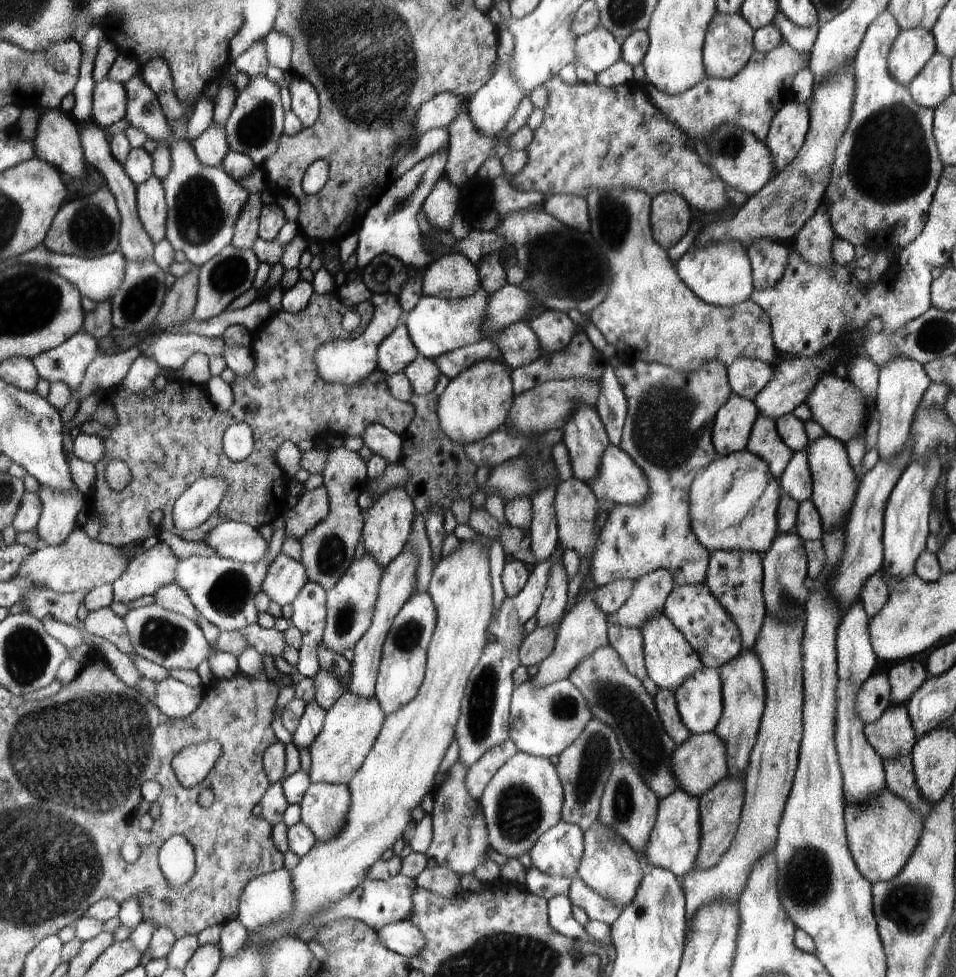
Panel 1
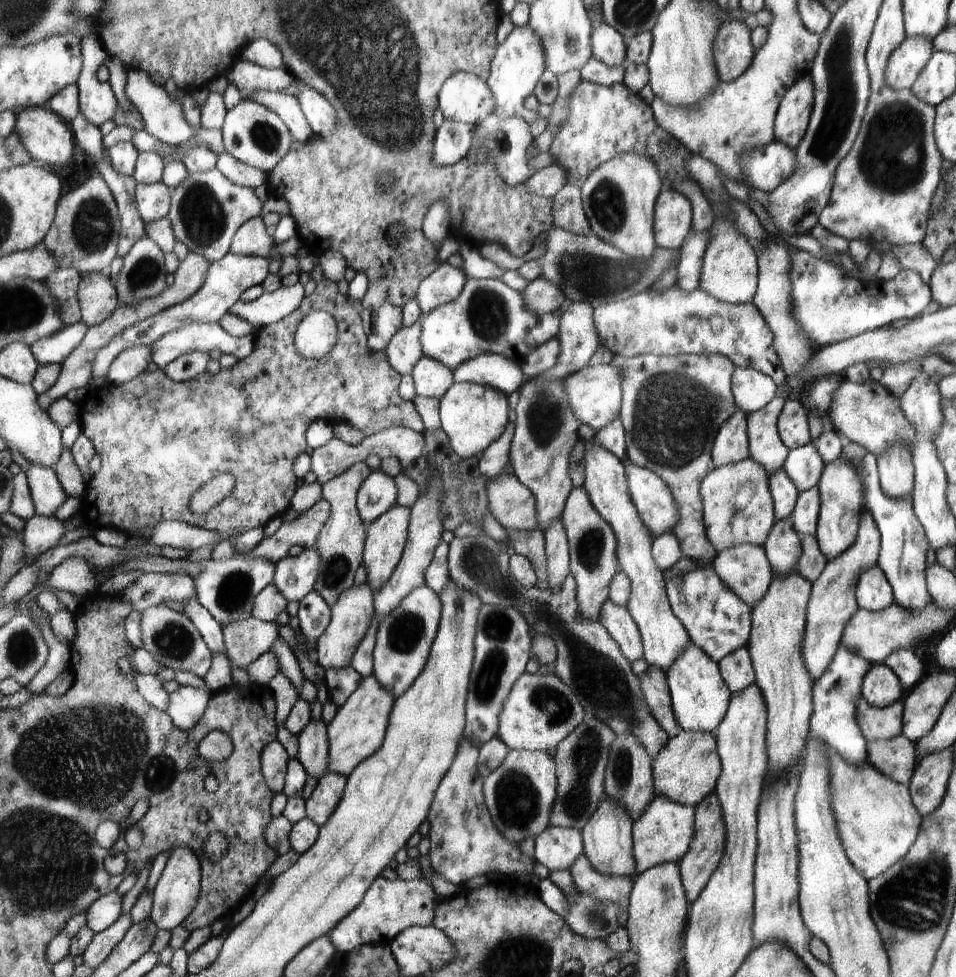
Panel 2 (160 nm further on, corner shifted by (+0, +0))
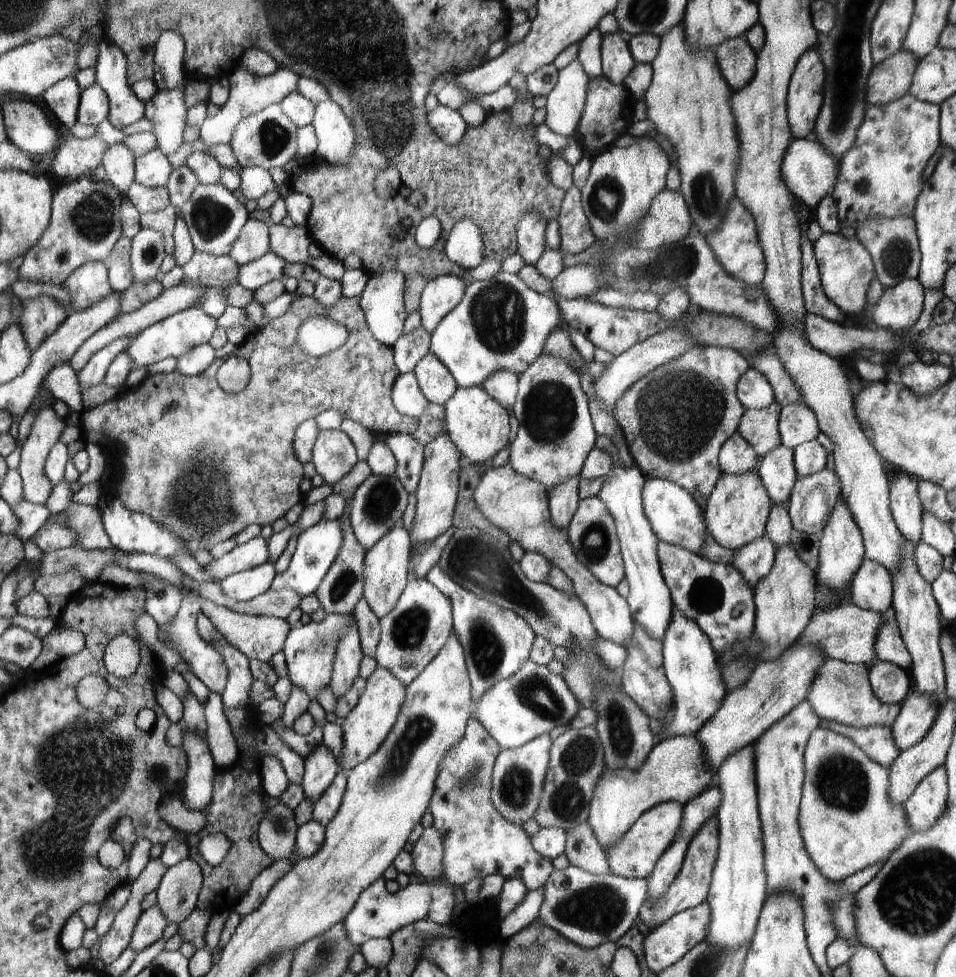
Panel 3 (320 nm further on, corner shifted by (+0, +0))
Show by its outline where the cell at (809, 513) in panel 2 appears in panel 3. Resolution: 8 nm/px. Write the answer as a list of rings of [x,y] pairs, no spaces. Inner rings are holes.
[[[832,470],[798,478],[786,503],[793,529],[822,538],[831,512],[841,497],[841,482]]]

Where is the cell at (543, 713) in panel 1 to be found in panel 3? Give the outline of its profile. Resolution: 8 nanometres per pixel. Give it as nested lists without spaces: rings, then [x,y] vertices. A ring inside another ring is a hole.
[[[528,660],[514,676],[506,678],[492,686],[476,704],[475,719],[478,719],[483,727],[495,738],[501,750],[516,749],[527,745],[528,742],[542,735],[549,735],[556,726],[568,728],[572,721],[579,716],[580,708],[583,706],[575,698],[574,692],[570,690],[563,678],[553,674],[546,665],[540,666]]]

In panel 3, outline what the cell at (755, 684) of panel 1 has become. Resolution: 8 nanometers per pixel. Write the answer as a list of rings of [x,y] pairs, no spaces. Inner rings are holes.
[[[748,744],[728,756],[715,773],[715,783],[722,792],[722,802],[716,812],[719,823],[719,857],[712,870],[712,882],[706,901],[710,910],[706,940],[712,946],[720,946],[720,950],[736,950],[744,944],[750,944],[768,898],[754,745]]]

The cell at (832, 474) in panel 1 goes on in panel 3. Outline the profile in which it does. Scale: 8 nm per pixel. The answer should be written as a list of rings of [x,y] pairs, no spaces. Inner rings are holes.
[[[840,499],[834,506],[819,541],[819,568],[816,573],[818,584],[826,586],[828,590],[832,590],[836,594],[846,596],[844,600],[849,600],[852,596],[850,594],[852,578],[855,578],[856,574],[859,573],[865,557],[866,551],[864,550],[862,532],[859,531],[859,526],[855,522],[850,508],[846,506],[843,499]]]

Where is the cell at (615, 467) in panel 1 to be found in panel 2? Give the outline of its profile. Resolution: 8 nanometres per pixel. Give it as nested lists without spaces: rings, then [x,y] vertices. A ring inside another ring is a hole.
[[[623,460],[629,492],[647,529],[654,538],[672,533],[681,518],[672,490],[655,471],[628,461]]]

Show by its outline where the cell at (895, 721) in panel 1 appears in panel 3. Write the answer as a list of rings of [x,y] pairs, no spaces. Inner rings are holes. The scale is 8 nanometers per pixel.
[[[830,658],[824,662],[826,664],[820,666],[822,670],[820,674],[816,674],[816,680],[812,682],[811,692],[806,700],[811,703],[815,714],[822,721],[834,721],[856,728],[895,725],[896,718],[902,712],[901,704],[887,705],[876,698],[868,678],[869,666]]]

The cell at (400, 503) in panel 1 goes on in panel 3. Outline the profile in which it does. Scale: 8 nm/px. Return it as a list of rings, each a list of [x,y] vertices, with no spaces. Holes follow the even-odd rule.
[[[402,523],[396,524],[392,530],[388,530],[388,534],[384,534],[380,538],[380,542],[376,542],[376,546],[372,546],[370,549],[366,548],[362,574],[362,594],[378,619],[386,616],[396,606],[396,602],[399,602],[407,587],[411,575],[411,553],[411,538]]]

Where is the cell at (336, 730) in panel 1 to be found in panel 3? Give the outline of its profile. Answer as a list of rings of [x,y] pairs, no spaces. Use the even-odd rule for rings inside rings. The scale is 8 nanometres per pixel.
[[[376,668],[376,671],[366,679],[366,687],[360,694],[356,706],[348,712],[348,716],[341,719],[341,724],[339,724],[343,742],[338,762],[344,772],[355,769],[356,766],[368,761],[368,758],[372,757],[372,754],[375,754],[376,750],[379,750],[380,746],[387,741],[388,734],[398,721],[406,693],[407,687],[404,686],[404,683],[384,668]]]

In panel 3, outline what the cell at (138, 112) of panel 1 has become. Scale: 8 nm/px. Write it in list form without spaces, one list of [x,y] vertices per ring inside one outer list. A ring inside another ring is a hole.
[[[198,182],[196,188],[192,190],[192,196],[184,202],[181,216],[184,218],[195,251],[214,256],[231,253],[232,246],[239,239],[243,227],[249,220],[243,198],[237,192],[230,192],[228,188],[224,188],[220,182],[216,184]]]

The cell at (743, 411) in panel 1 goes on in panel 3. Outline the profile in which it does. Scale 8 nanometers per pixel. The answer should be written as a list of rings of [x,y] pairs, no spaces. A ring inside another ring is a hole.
[[[739,430],[724,442],[719,454],[722,472],[730,475],[747,474],[750,470],[757,469],[759,460],[754,448],[744,439]]]

